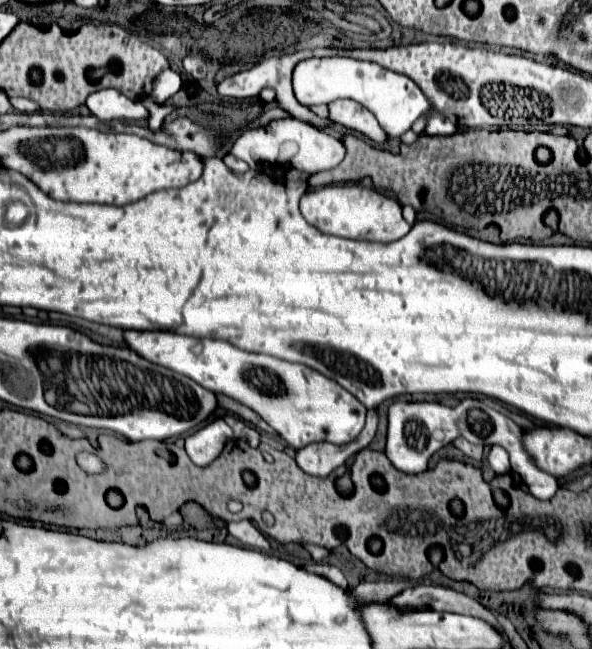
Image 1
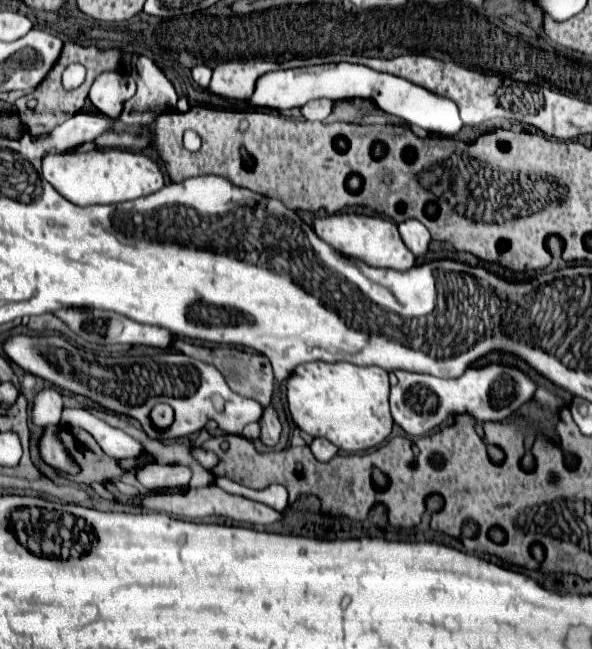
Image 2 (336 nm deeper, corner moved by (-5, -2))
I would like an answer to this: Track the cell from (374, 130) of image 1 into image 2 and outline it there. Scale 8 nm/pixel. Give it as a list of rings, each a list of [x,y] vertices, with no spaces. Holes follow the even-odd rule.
[[[316,99],[316,101],[308,101],[304,107],[300,107],[300,111],[310,121],[326,121],[332,113],[332,105],[334,101],[330,99]]]

